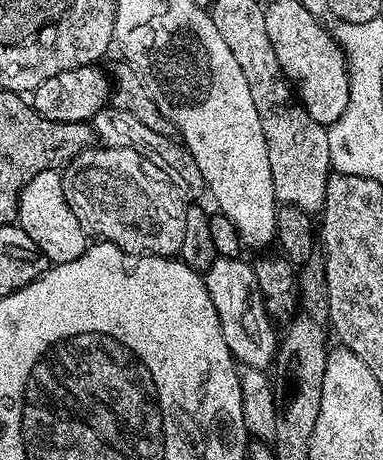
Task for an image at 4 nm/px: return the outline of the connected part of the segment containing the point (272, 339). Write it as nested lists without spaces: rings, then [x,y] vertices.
[[[242,256],[216,257],[205,274],[207,290],[209,299],[213,299],[213,307],[217,307],[217,315],[221,319],[221,335],[225,335],[225,343],[236,362],[267,371],[272,368],[277,352],[276,322],[263,305],[254,264],[250,260],[243,260]]]

